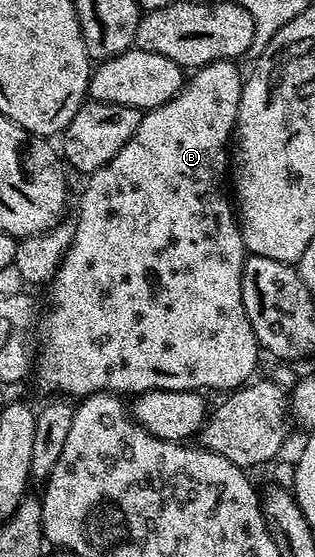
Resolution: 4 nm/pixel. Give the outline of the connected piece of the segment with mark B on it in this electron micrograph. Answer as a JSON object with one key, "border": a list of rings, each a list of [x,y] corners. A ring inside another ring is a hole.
{"border":[[[230,60],[228,62],[212,62],[206,66],[194,69],[188,75],[185,85],[181,87],[181,91],[171,100],[164,102],[162,106],[157,106],[153,110],[144,111],[141,115],[139,128],[131,136],[131,140],[127,140],[127,144],[123,144],[123,148],[119,148],[119,152],[115,152],[115,156],[103,168],[99,168],[94,174],[88,175],[87,182],[89,182],[89,187],[82,192],[81,211],[75,215],[77,224],[75,236],[71,240],[71,244],[67,248],[67,252],[55,272],[53,281],[48,283],[49,311],[46,314],[44,311],[39,318],[39,349],[35,354],[35,378],[37,374],[38,384],[43,389],[50,390],[53,393],[50,395],[68,396],[70,399],[80,400],[90,398],[92,394],[103,394],[106,392],[118,396],[136,396],[138,394],[146,394],[148,390],[195,390],[198,392],[225,390],[221,392],[232,392],[246,385],[254,377],[253,369],[257,366],[259,347],[255,332],[251,328],[251,320],[247,320],[247,312],[243,308],[243,292],[241,291],[241,277],[243,276],[247,251],[243,244],[243,236],[241,235],[241,227],[239,225],[238,215],[235,213],[234,203],[227,193],[227,167],[231,162],[231,139],[233,136],[233,127],[237,125],[237,113],[239,112],[239,100],[241,99],[241,88],[243,85],[243,73],[241,74],[241,70],[237,66],[240,65],[236,61]]]}

